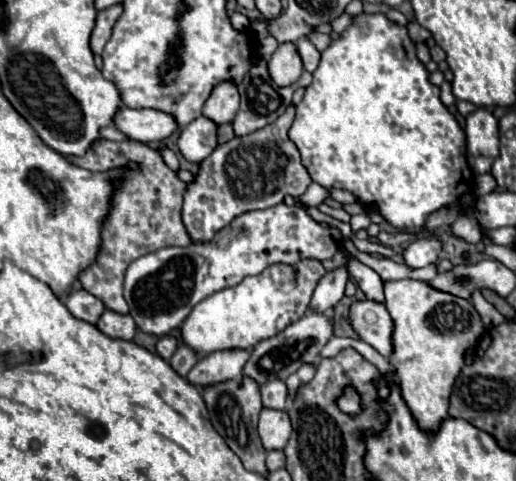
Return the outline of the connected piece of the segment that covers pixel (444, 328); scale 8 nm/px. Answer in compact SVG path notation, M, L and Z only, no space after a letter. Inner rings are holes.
M416 279L386 281L384 293L386 293L386 309L394 319L394 357L390 357L390 361L394 363L402 397L410 405L410 411L414 413L418 425L424 431L434 431L440 425L440 421L448 417L448 397L460 369L464 367L464 353L468 347L474 347L478 343L486 327L470 299L438 291L426 281L416 281Z

